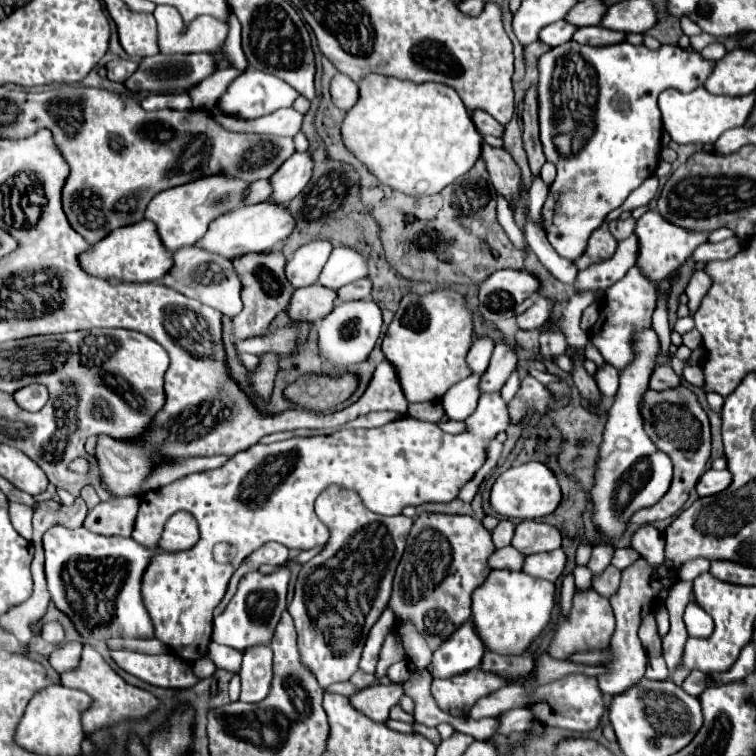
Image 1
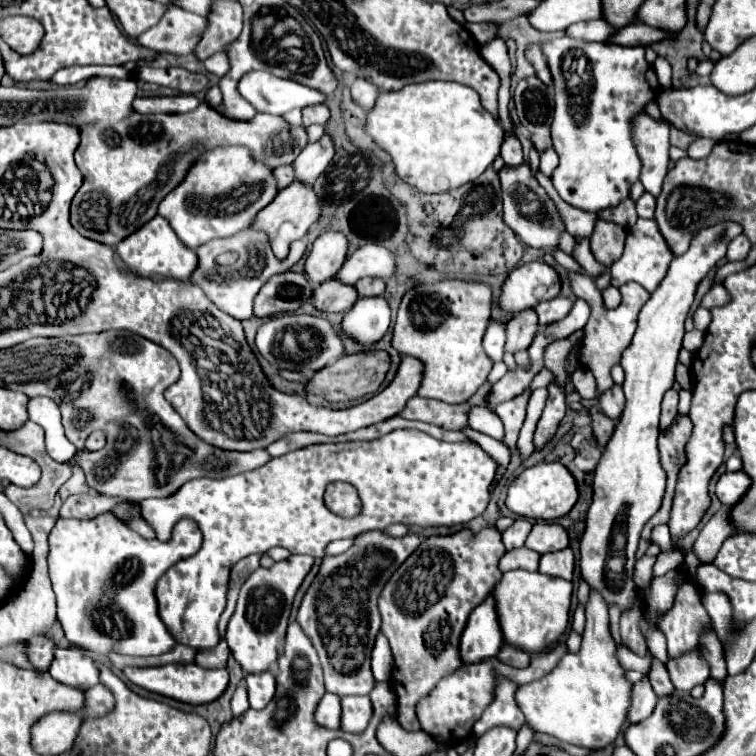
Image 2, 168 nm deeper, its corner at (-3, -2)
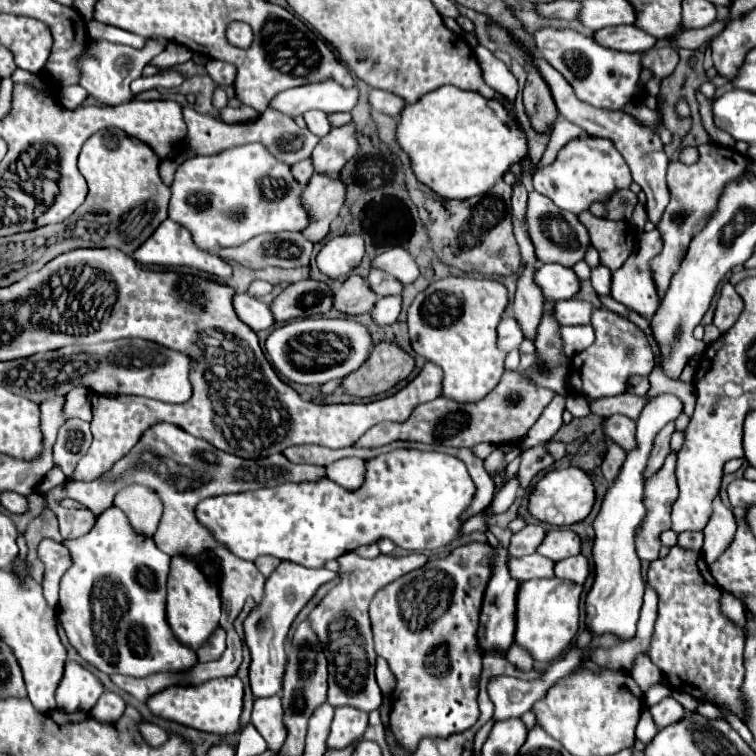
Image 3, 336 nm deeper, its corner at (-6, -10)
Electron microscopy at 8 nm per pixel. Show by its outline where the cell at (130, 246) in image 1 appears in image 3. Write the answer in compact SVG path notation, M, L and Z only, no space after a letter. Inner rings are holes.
M166 219L166 221L152 233L152 237L132 253L132 257L134 257L138 263L142 263L142 265L158 265L158 267L164 267L164 269L170 269L170 267L192 267L192 269L210 273L210 275L214 275L214 277L220 277L222 281L226 281L226 279L232 275L232 269L230 269L230 265L228 265L226 261L222 261L222 259L220 259L218 255L214 255L214 253L200 251L200 249L192 243L188 231L186 231L184 227L180 227L178 223L170 221L170 219Z

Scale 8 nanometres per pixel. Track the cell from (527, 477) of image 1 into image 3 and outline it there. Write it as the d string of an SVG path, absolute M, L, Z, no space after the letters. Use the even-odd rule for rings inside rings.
M576 467L554 469L554 471L548 471L532 489L530 499L528 499L528 513L542 523L572 525L572 523L586 519L586 515L592 511L594 499L596 499L594 485L584 471Z

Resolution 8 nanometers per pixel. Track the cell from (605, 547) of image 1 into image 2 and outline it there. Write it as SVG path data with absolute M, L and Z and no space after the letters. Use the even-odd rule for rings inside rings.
M591 591L585 615L587 625L581 651L577 655L563 655L549 675L521 685L515 697L527 723L537 733L547 733L569 745L603 749L615 743L627 723L633 683L625 679L625 669L617 661L617 645L609 633L607 607L597 591Z

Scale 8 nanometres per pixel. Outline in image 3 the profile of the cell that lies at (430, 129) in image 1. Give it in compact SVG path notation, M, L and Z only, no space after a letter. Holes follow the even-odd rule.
M442 85L402 109L396 143L408 153L416 179L444 199L484 195L512 163L520 163L528 153L520 123L502 103L452 85Z

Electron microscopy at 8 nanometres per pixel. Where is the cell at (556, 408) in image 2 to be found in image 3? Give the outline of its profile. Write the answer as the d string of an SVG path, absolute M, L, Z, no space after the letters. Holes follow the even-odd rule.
M546 441L538 443L536 447L530 447L522 453L522 463L518 469L518 477L520 477L520 485L526 489L530 485L530 481L544 469L550 469L554 465L554 457L548 453L546 449Z

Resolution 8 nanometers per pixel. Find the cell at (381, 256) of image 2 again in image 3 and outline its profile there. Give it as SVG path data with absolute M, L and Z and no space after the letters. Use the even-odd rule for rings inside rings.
M390 247L388 251L380 253L372 261L372 269L380 269L380 271L396 277L402 285L416 281L420 275L412 255L408 255L408 251L404 251L402 247Z

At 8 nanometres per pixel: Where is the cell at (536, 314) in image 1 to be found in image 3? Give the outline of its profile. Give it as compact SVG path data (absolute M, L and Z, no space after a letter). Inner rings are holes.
M568 299L568 301L554 303L554 309L552 309L552 317L560 325L590 323L590 313L592 313L592 305L586 303L586 301L578 301L578 299Z

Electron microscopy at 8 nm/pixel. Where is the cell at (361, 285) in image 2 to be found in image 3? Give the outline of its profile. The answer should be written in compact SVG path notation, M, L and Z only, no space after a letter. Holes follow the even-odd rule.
M370 271L368 275L368 285L370 289L380 295L380 297L388 297L388 295L400 295L402 287L396 279L392 279L390 275L384 275L384 271Z

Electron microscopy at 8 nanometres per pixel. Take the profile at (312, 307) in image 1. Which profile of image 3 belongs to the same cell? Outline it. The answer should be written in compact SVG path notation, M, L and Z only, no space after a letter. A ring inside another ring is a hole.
M350 275L344 283L334 287L334 309L344 315L368 313L376 299L378 297L370 291L366 279L358 275Z

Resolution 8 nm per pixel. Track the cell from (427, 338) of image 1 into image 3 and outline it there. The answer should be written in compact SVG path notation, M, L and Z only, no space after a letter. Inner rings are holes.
M446 277L430 283L408 307L408 335L414 353L442 367L442 397L460 405L478 403L504 373L504 353L496 347L496 325L506 309L506 287L494 279Z

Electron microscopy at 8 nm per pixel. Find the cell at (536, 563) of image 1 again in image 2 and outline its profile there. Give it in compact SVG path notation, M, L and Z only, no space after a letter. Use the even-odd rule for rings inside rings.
M569 547L563 549L563 551L545 553L541 557L541 563L539 563L541 573L551 575L551 577L561 577L561 579L567 579L567 581L571 581L573 569L575 569L575 555Z

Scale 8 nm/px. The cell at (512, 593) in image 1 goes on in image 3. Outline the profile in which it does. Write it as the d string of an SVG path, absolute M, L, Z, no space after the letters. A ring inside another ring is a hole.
M530 579L520 583L516 597L516 633L514 643L526 649L536 661L556 661L570 647L580 625L580 595L582 585L562 579Z

